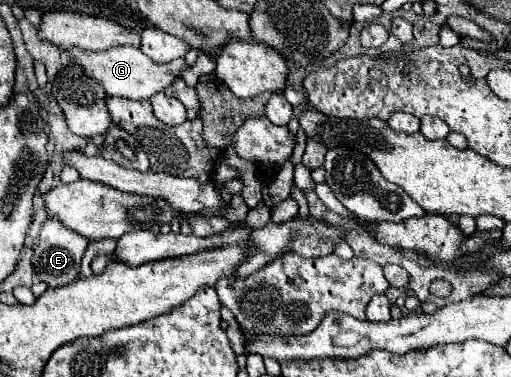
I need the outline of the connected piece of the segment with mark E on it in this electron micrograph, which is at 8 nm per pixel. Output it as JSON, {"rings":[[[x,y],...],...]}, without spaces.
{"rings":[[[49,218],[43,224],[37,248],[33,250],[35,272],[51,288],[67,286],[79,276],[81,258],[87,246],[87,238],[59,226],[55,218]]]}

